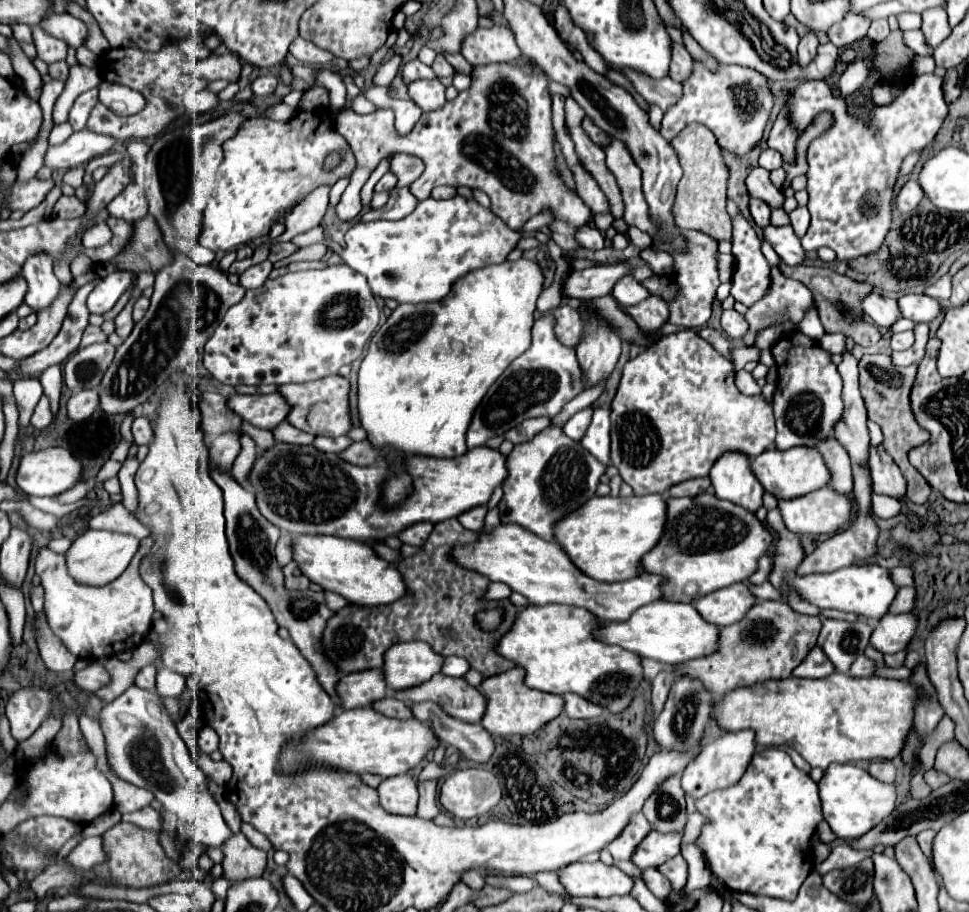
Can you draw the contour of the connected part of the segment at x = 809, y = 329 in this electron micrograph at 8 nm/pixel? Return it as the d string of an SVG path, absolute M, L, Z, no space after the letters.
M811 311L809 315L805 315L805 319L801 321L799 329L801 329L805 335L809 335L811 339L815 339L815 341L819 341L819 339L825 335L825 329L823 329L819 317L815 315L815 311Z

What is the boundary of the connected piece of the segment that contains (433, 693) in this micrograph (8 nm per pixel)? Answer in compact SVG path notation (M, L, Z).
M443 673L433 675L427 683L421 683L419 687L393 691L391 695L409 707L419 701L435 701L439 703L439 707L443 707L443 711L447 711L447 715L465 723L479 723L485 711L485 697L479 689L471 687L461 677L455 679Z

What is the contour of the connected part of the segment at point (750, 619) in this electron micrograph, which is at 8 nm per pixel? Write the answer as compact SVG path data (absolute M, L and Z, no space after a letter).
M759 601L747 615L733 625L719 629L719 651L705 659L691 659L675 665L677 675L699 679L713 697L725 695L737 687L749 687L769 679L787 679L791 671L815 647L821 631L819 617L795 613L783 601Z

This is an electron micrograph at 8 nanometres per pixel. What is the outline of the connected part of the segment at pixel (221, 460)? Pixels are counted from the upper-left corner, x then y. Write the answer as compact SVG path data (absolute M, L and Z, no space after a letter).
M223 433L217 437L217 441L211 441L209 453L215 465L221 469L231 469L235 457L239 455L239 433Z

